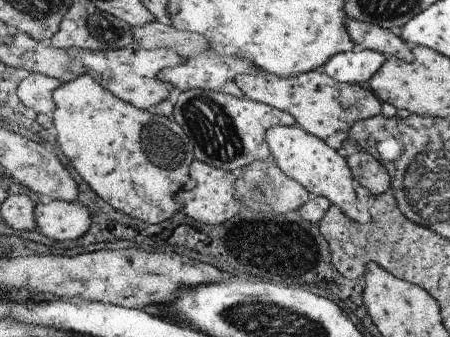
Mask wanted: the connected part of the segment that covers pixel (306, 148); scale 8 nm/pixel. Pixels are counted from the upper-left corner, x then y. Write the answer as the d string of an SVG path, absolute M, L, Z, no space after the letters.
M299 125L275 126L266 132L266 142L272 151L275 163L281 171L292 180L303 185L311 196L323 196L331 204L340 207L351 220L365 224L372 220L371 210L361 204L353 188L353 180L349 164L336 149L329 147L322 139L307 133Z

